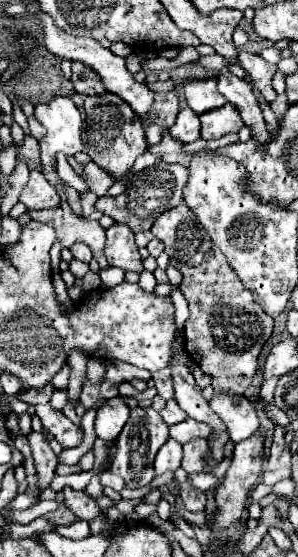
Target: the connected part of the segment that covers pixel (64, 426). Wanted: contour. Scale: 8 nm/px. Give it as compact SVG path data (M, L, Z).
M50 404L36 406L36 416L42 420L42 426L64 446L74 448L80 446L84 432L80 426L76 426L72 420L68 420L62 412L56 412Z

